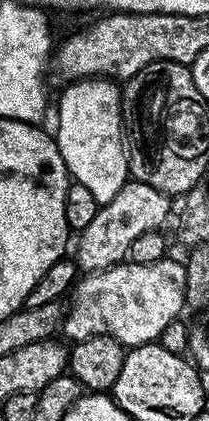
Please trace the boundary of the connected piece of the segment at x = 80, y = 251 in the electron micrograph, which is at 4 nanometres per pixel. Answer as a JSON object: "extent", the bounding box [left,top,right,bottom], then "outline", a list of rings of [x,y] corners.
{"extent":[74,181,173,273],"outline":[[[129,181],[118,189],[114,201],[103,204],[100,212],[86,225],[86,229],[78,232],[80,239],[76,243],[74,258],[77,268],[81,272],[91,273],[94,271],[105,271],[116,264],[125,262],[128,259],[130,245],[141,233],[147,231],[161,230],[168,219],[168,214],[172,211],[173,200],[166,193],[154,189],[154,185],[146,185]]]}

